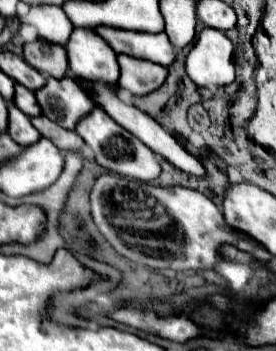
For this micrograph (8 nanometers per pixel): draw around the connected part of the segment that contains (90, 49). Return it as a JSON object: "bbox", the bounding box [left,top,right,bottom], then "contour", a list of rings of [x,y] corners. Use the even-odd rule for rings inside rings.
{"bbox":[67,29,119,83],"contour":[[[73,29],[67,43],[69,71],[87,81],[117,83],[119,65],[117,53],[93,29]]]}

